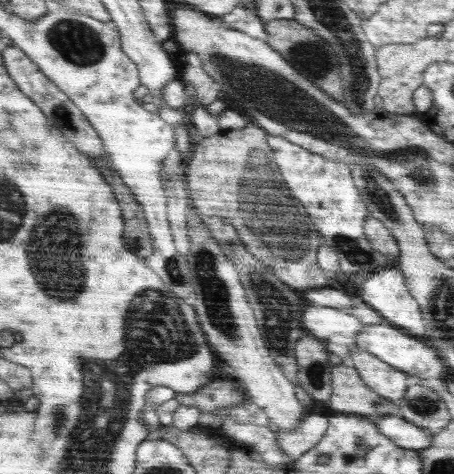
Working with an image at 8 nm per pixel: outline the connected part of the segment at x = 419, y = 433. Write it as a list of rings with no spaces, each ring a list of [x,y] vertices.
[[[381,417],[373,419],[379,431],[390,437],[398,446],[420,451],[431,446],[433,434],[401,417]]]

